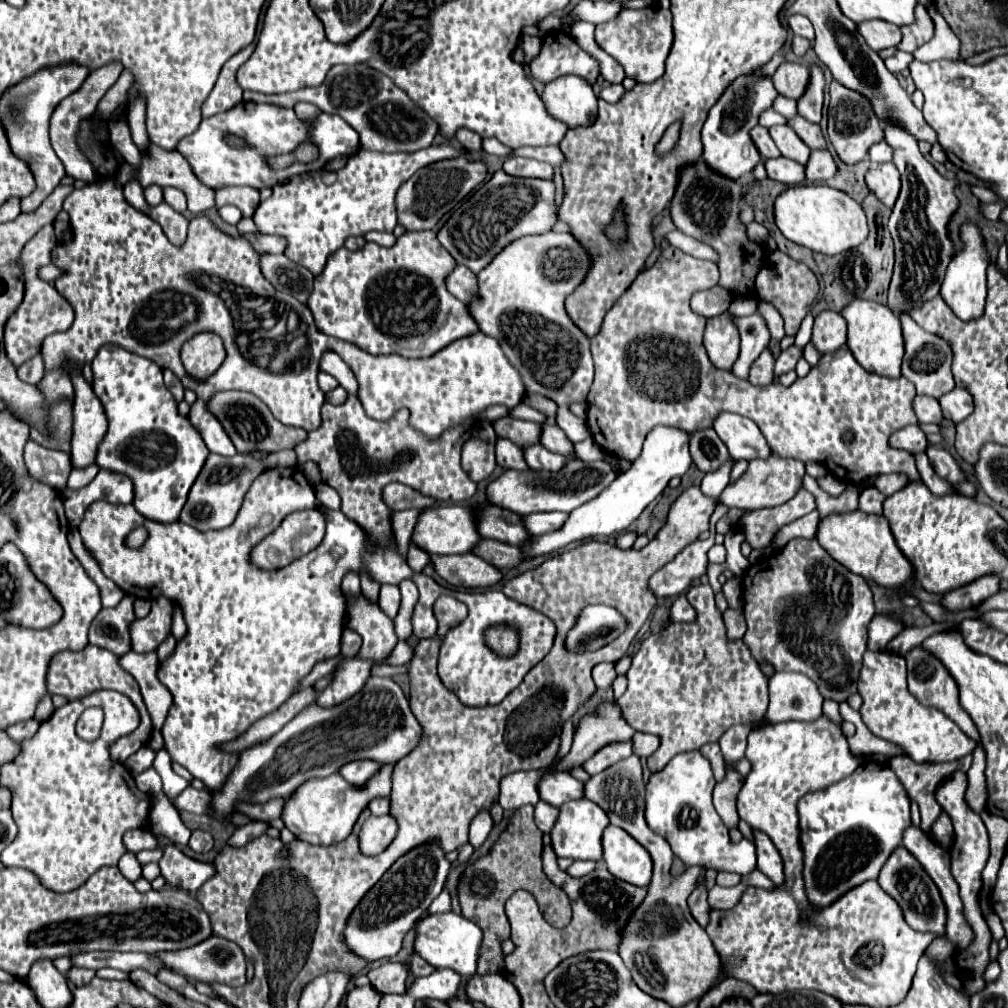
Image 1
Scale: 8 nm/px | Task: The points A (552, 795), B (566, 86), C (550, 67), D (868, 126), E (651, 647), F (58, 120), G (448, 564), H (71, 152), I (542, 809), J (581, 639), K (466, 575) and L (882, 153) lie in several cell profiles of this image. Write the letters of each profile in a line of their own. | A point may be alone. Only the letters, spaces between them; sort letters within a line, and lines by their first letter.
A
B
C
D
E
F H
G K
I
J
L

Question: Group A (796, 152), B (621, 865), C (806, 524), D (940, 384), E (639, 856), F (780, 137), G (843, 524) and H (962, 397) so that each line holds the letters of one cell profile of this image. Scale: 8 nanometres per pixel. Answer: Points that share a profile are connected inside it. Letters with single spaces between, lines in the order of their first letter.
A F
B E
C
D
G
H

